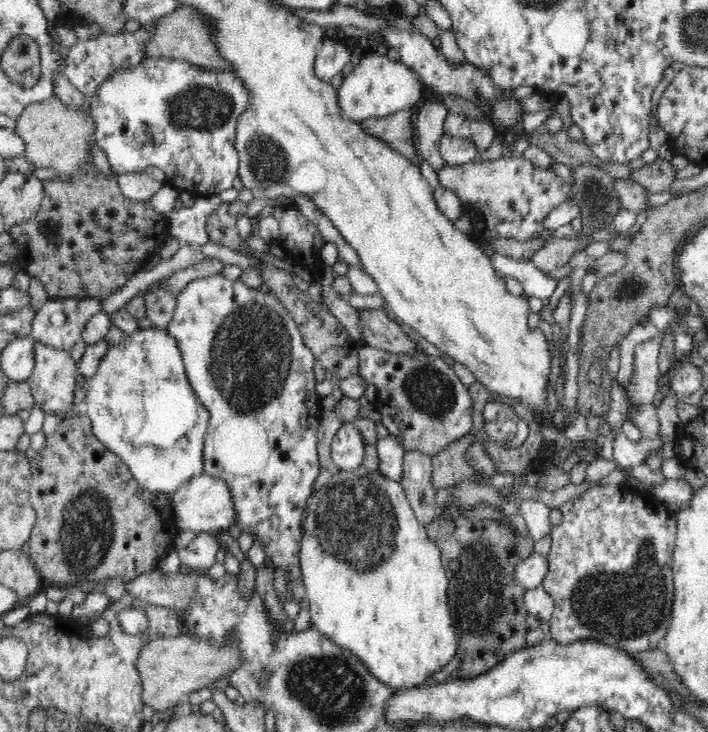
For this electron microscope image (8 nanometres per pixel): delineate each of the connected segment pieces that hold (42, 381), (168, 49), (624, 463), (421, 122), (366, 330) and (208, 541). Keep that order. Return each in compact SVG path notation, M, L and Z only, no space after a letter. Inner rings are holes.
M32 337L32 341L34 341L34 360L35 360L35 366L34 371L32 372L32 375L27 379L28 385L32 388L32 396L35 399L35 404L37 404L46 415L50 414L50 412L55 412L55 414L59 414L59 416L65 416L65 418L68 418L71 416L72 413L72 401L74 400L74 390L76 388L76 377L79 376L78 371L78 363L76 363L72 357L70 357L69 351L64 351L56 348L52 348L52 346L46 346L42 342L35 342L35 338Z
M180 6L172 12L160 16L156 21L158 28L154 34L150 34L150 40L146 43L146 54L148 56L160 56L166 59L178 59L198 65L205 68L218 68L218 71L230 71L228 61L220 57L216 52L217 46L214 45L212 33L208 30L208 24L205 24L204 17L196 12L196 9L188 6Z
M616 433L613 442L613 458L621 466L621 470L641 464L645 456L653 450L658 450L664 444L662 437L643 437L638 442L632 441L624 433Z
M430 100L420 106L415 114L419 156L422 160L426 160L437 173L446 165L439 151L439 140L445 133L444 124L449 114L448 110L444 103Z
M362 309L357 317L360 318L358 327L366 344L392 354L412 355L421 350L416 341L405 334L396 321L390 320L384 311Z
M197 533L187 546L178 550L178 556L182 565L192 569L208 569L215 563L216 552L219 546L216 541L216 534Z

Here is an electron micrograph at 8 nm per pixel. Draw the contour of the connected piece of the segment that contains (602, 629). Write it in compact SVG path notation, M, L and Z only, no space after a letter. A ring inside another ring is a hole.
M597 484L597 485L596 485L596 486L595 486L595 487L594 487L594 488L591 488L591 489L587 489L587 490L586 490L586 491L585 491L585 492L582 492L582 493L581 493L581 494L580 494L580 495L579 495L579 496L578 496L578 497L576 497L576 498L575 498L575 499L573 499L573 505L572 505L572 506L571 506L571 507L570 507L570 510L569 510L569 511L568 511L568 512L567 512L567 513L566 513L566 514L563 514L563 516L562 516L562 522L560 522L560 524L558 524L558 525L557 525L557 526L555 526L555 527L554 527L554 528L553 528L553 529L552 529L552 530L551 530L551 549L550 549L550 552L549 552L549 555L548 555L548 556L547 556L547 561L548 561L548 566L547 566L547 567L548 567L548 572L547 572L547 573L546 573L546 576L545 576L545 577L544 577L544 580L543 580L543 581L542 581L542 584L541 584L541 585L542 585L542 586L543 586L543 589L544 589L544 590L545 590L545 591L546 591L546 592L547 592L547 593L548 593L548 594L549 594L549 595L550 595L550 596L551 596L551 597L552 597L552 600L553 600L553 603L554 603L554 610L553 610L553 613L552 613L552 616L551 616L551 617L550 617L550 618L549 618L549 619L548 619L548 620L547 620L547 622L549 622L549 623L550 623L550 629L549 629L549 630L550 630L550 636L552 636L552 639L555 639L555 641L556 641L556 642L560 642L560 643L570 643L570 642L574 642L574 640L577 640L577 639L592 639L592 640L599 640L599 641L600 641L600 642L604 642L604 643L607 643L607 645L608 645L608 646L620 646L620 647L623 647L623 649L624 649L624 650L626 650L626 651L627 651L627 652L630 652L630 653L632 653L632 654L635 654L635 653L637 653L637 652L642 652L642 651L647 651L647 650L648 650L648 649L654 649L654 648L657 648L657 647L660 647L660 646L661 646L661 645L662 645L662 644L663 644L663 638L664 638L664 637L665 637L665 636L666 636L666 633L667 633L667 630L668 630L668 625L669 625L669 624L670 624L670 621L671 621L671 612L672 612L672 607L673 607L673 598L674 598L674 597L675 597L675 596L674 596L674 587L673 587L673 576L672 576L672 571L671 571L671 566L672 566L672 563L673 563L673 550L674 550L674 548L675 548L675 540L676 540L676 532L674 532L674 524L672 524L672 534L670 534L670 532L664 532L664 520L666 520L666 516L668 516L668 520L666 520L666 522L677 522L677 518L676 518L676 517L675 517L675 515L673 515L673 514L672 514L672 513L670 513L670 512L664 512L664 510L656 510L656 508L664 508L664 506L660 506L660 504L658 504L658 501L659 501L659 499L658 499L658 498L657 498L657 497L656 497L656 496L653 496L653 497L652 497L652 498L650 498L650 500L646 500L646 498L642 498L642 496L638 496L638 494L636 494L636 492L632 492L632 490L630 490L630 488L626 488L626 484L618 484L618 485L617 485L617 484L607 484L607 485L600 485L600 484ZM640 514L644 514L644 516L642 516L642 518L652 518L652 516L654 516L654 518L656 518L656 520L654 520L654 524L652 524L652 526L650 526L650 528L648 528L648 524L646 524L646 522L648 522L648 520L640 520ZM658 530L662 530L662 532L664 532L664 534L666 534L666 536L650 536L650 532L652 532L652 534L654 534L654 532L658 532Z

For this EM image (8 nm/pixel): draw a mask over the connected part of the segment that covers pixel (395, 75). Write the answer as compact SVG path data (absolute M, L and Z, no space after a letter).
M374 50L362 57L362 62L343 77L337 89L339 107L344 118L361 123L366 118L382 118L402 109L413 110L425 87L410 67L388 59L384 52Z

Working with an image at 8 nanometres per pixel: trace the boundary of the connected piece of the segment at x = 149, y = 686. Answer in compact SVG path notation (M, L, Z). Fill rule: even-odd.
M192 634L154 639L140 650L140 656L136 658L142 700L155 711L166 710L170 706L176 708L190 692L226 679L236 666L240 666L240 649L236 649L236 641L228 641L227 645L216 645L214 641L192 637Z

